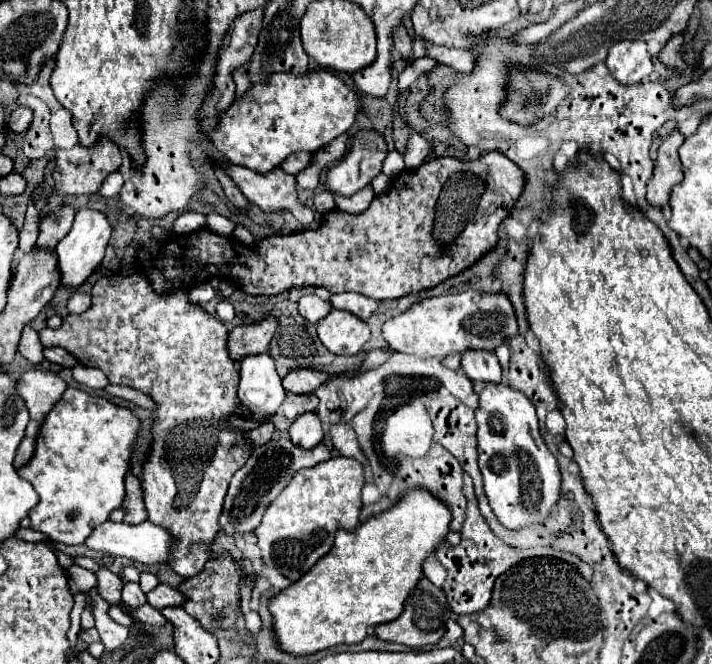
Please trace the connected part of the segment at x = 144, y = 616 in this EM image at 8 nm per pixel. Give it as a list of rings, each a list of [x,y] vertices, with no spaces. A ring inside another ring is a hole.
[[[150,603],[142,605],[140,609],[136,609],[136,617],[146,623],[146,625],[158,625],[158,627],[164,627],[168,621],[162,617],[162,613],[158,609],[154,609]]]

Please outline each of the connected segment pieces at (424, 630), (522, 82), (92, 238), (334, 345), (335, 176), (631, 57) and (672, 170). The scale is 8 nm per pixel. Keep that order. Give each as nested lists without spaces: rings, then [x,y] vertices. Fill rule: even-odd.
[[[426,577],[416,585],[412,595],[406,601],[404,613],[394,619],[392,623],[382,623],[376,625],[376,637],[382,641],[392,641],[392,643],[402,643],[406,647],[424,647],[424,645],[434,645],[442,639],[446,633],[446,621],[450,617],[450,605],[446,603],[444,591],[434,587]]]
[[[514,71],[510,77],[508,101],[502,105],[502,113],[520,125],[532,125],[550,115],[568,91],[560,79],[546,73]]]
[[[80,209],[74,217],[74,225],[70,233],[56,245],[58,255],[58,269],[60,269],[60,285],[62,287],[78,287],[88,281],[88,277],[98,269],[98,265],[104,259],[104,249],[108,245],[112,227],[104,213],[92,211],[92,209]]]
[[[332,309],[318,321],[318,337],[334,355],[358,355],[370,339],[370,329],[364,321],[348,311]]]
[[[370,131],[366,135],[372,143],[370,149],[362,149],[358,139],[352,139],[352,145],[342,161],[328,171],[328,189],[332,193],[348,197],[382,173],[382,161],[388,155],[384,135],[378,131]]]
[[[644,41],[614,43],[608,51],[606,67],[622,85],[636,85],[648,79],[648,75],[654,71],[654,63]]]
[[[674,131],[670,133],[668,139],[664,139],[664,143],[658,149],[658,163],[646,187],[646,199],[654,207],[660,209],[668,207],[672,187],[682,181],[682,169],[678,159],[678,147],[682,143],[684,143],[684,135],[680,131]]]

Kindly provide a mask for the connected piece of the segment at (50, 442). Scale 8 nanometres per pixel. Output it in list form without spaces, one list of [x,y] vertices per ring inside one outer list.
[[[68,387],[40,427],[34,457],[18,471],[20,477],[28,479],[40,495],[40,503],[30,511],[32,529],[48,535],[52,541],[80,545],[94,527],[108,521],[110,513],[124,501],[124,475],[132,465],[138,431],[140,419],[128,407],[114,405],[108,399],[90,395],[82,389]]]

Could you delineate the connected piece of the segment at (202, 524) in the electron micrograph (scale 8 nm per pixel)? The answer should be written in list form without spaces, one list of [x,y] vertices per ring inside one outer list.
[[[132,273],[128,277],[112,275],[98,279],[92,289],[92,307],[86,313],[68,315],[58,329],[44,327],[38,335],[44,347],[62,347],[72,353],[78,363],[102,369],[110,383],[134,387],[152,395],[158,403],[152,427],[152,455],[144,463],[142,473],[144,503],[148,519],[168,529],[176,541],[176,545],[172,545],[172,561],[168,561],[170,569],[178,575],[198,575],[210,558],[208,545],[212,545],[220,529],[218,517],[222,513],[228,481],[232,473],[246,463],[252,451],[250,443],[242,437],[244,431],[226,425],[226,417],[236,415],[238,405],[238,367],[226,351],[228,329],[202,307],[192,305],[186,291],[178,289],[170,295],[158,295],[142,273]]]

